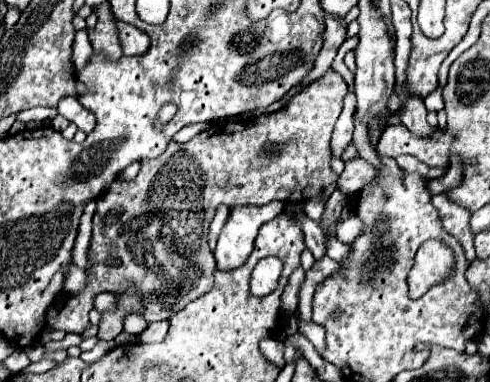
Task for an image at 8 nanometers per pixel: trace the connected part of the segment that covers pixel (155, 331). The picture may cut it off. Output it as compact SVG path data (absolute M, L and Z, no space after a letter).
M167 321L151 323L151 325L137 337L137 341L139 341L139 343L157 343L157 341L163 341L163 339L165 339L165 331L167 331Z

